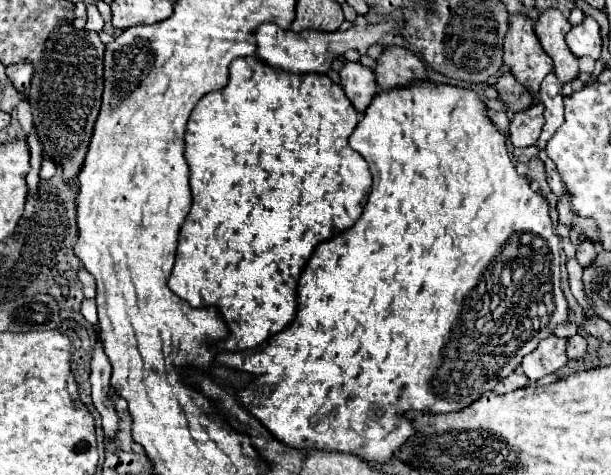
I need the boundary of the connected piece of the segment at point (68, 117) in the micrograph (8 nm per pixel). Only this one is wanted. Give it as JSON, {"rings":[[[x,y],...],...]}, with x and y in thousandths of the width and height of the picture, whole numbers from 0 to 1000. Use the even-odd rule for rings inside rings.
{"rings":[[[105,46],[79,76],[72,114],[56,135],[52,177],[43,198],[56,244],[56,274],[69,295],[72,324],[101,354],[101,371],[108,387],[121,396],[121,408],[128,408],[128,362],[134,358],[134,337],[141,333],[141,312],[167,215],[167,126],[170,93],[160,72],[124,63],[115,46]]]}

